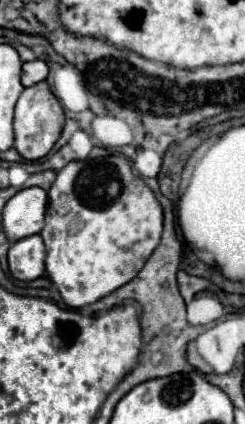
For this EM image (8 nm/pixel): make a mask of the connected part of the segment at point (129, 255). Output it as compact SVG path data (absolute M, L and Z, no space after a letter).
M123 155L71 161L59 173L49 189L49 209L41 237L47 247L45 271L71 309L91 305L121 285L129 283L145 265L161 241L163 209L145 181L133 173L131 161Z

